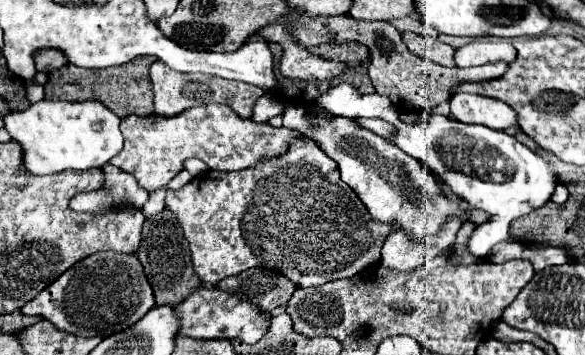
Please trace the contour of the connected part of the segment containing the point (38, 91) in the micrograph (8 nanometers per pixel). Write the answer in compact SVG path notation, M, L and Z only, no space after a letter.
M30 83L26 86L26 97L31 104L44 99L44 86L38 85L38 83Z

